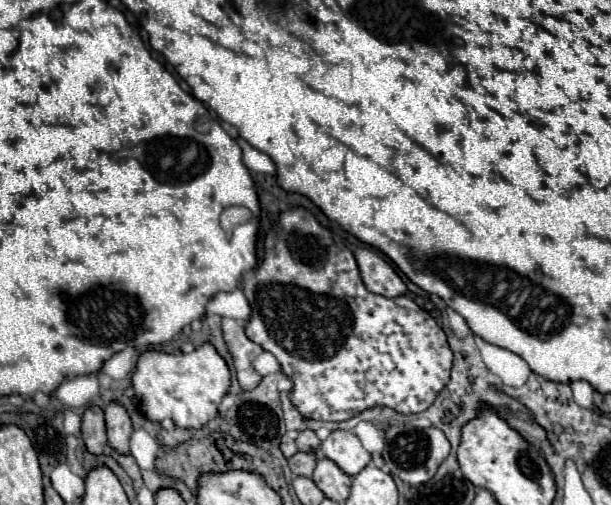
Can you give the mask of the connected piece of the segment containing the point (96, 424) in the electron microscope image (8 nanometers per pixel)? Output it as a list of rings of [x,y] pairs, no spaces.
[[[89,406],[83,414],[83,422],[81,422],[81,434],[83,434],[83,442],[85,448],[99,456],[105,452],[105,444],[107,444],[107,434],[105,434],[105,416],[103,410],[99,406]]]

